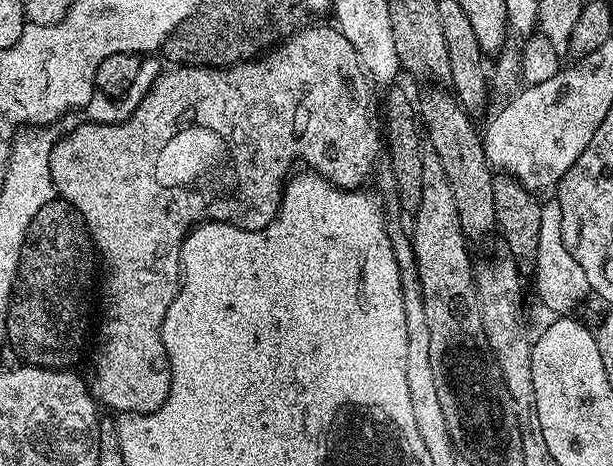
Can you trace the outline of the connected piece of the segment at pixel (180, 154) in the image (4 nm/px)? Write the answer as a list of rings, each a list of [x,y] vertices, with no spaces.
[[[313,26],[310,30],[302,28],[288,39],[287,44],[272,47],[260,55],[259,60],[234,64],[228,68],[214,68],[204,64],[181,64],[176,68],[169,68],[173,70],[167,71],[146,92],[145,99],[134,108],[130,118],[125,118],[122,122],[89,122],[86,126],[75,127],[66,138],[58,137],[54,141],[51,152],[53,189],[74,206],[79,216],[83,216],[98,255],[101,258],[109,255],[108,260],[103,262],[103,270],[109,275],[105,278],[105,307],[101,310],[101,343],[98,344],[97,355],[93,358],[93,375],[88,375],[87,378],[89,393],[102,407],[110,406],[113,410],[121,410],[117,412],[122,415],[150,414],[165,403],[165,397],[171,388],[171,364],[167,348],[161,339],[161,325],[167,316],[167,308],[171,308],[173,303],[169,286],[177,288],[181,285],[181,245],[185,235],[194,226],[202,222],[226,222],[240,230],[267,228],[267,224],[271,224],[271,220],[275,220],[279,212],[286,181],[294,169],[289,158],[297,157],[313,173],[322,174],[332,186],[341,190],[358,189],[364,183],[361,181],[368,176],[369,169],[370,174],[374,169],[377,134],[373,131],[373,102],[369,99],[368,88],[365,87],[367,78],[361,69],[361,61],[355,48],[351,48],[351,40],[347,40],[347,36],[343,36],[340,30],[329,26]]]

